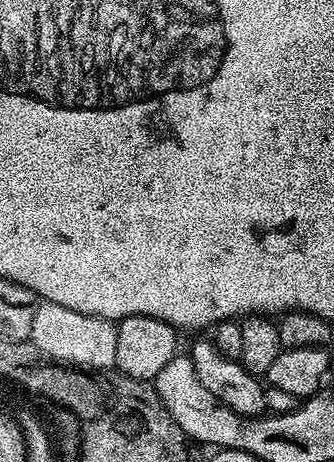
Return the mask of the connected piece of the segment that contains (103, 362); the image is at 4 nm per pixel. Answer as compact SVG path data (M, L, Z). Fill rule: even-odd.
M42 302L36 308L36 316L32 320L30 342L38 350L39 355L55 363L99 372L98 370L111 369L114 366L117 331L117 325L109 318L88 316L80 312L72 312L72 308L60 308L60 304Z

